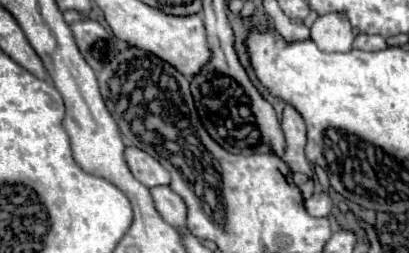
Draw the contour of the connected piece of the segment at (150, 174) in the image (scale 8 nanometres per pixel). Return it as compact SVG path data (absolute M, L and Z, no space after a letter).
M136 147L126 149L126 163L128 163L132 175L148 189L170 183L170 173L154 157L150 157L148 153L144 153Z

